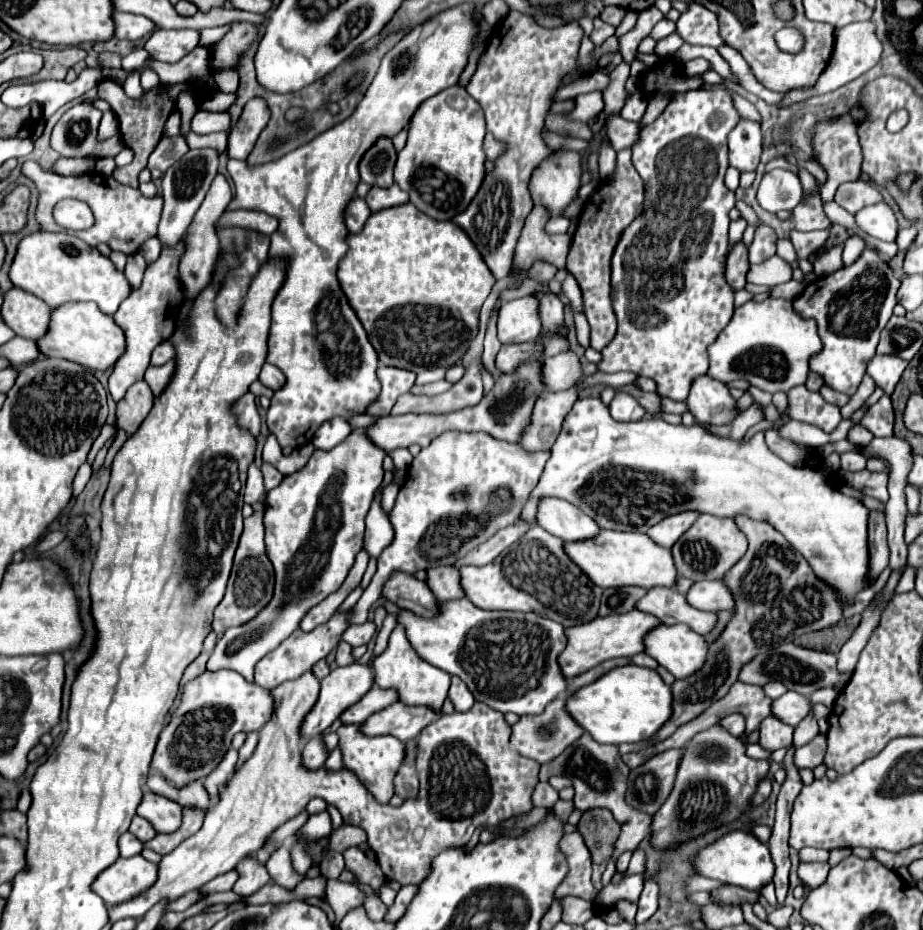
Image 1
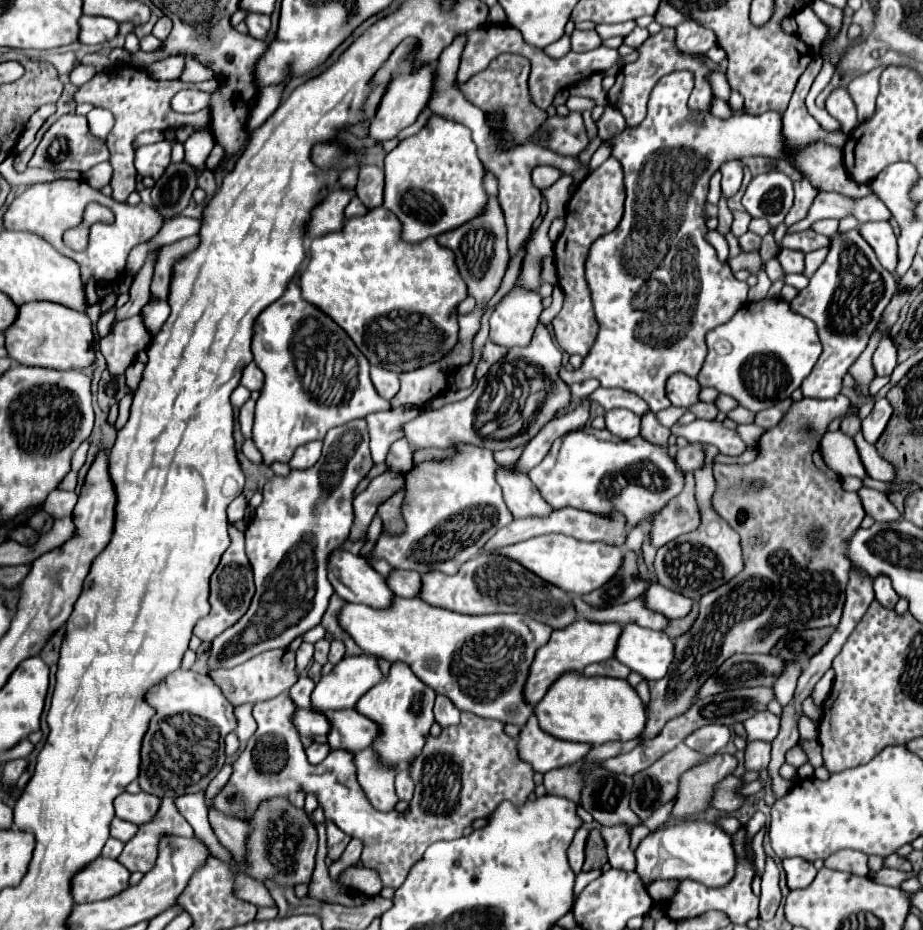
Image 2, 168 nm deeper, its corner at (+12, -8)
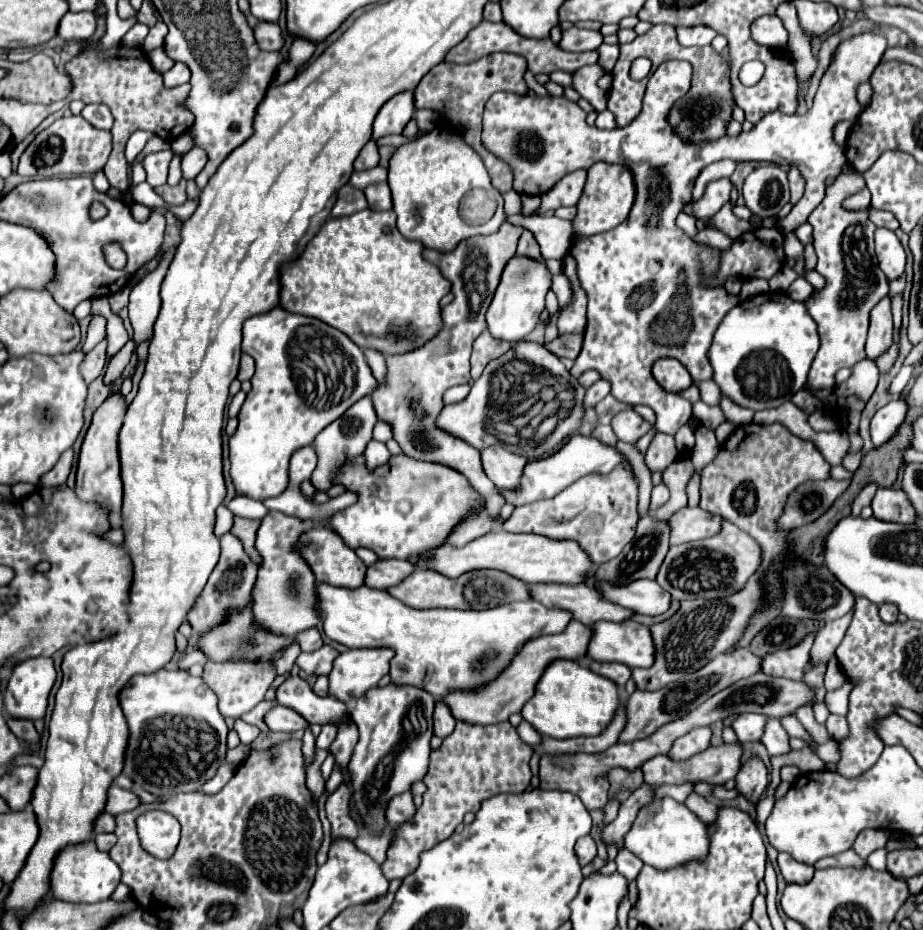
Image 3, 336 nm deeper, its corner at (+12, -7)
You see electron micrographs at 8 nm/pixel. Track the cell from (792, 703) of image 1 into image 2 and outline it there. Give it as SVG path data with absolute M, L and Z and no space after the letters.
M762 711L746 719L744 729L748 741L772 741L780 729L780 717L772 715L770 711Z

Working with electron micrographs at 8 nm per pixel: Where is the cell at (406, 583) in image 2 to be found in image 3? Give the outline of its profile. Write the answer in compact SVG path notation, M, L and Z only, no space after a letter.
M378 560L366 572L366 586L386 590L398 586L414 572L414 564L408 560Z

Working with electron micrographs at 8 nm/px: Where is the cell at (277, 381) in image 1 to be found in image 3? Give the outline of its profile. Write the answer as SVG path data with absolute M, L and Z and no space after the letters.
M242 354L242 360L240 360L240 372L238 372L238 380L240 382L246 382L254 376L254 360L248 356L248 354Z

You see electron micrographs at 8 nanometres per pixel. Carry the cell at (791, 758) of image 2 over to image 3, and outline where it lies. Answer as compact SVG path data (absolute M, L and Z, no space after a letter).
M770 718L770 722L766 724L766 732L762 736L762 742L764 742L770 756L782 756L792 750L790 742L788 742L788 734L784 732L784 728L780 726L780 722L776 718Z

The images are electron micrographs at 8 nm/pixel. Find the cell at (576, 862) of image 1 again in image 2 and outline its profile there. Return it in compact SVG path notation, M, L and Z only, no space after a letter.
M586 819L584 827L578 829L578 833L574 835L574 841L568 849L568 861L570 861L570 867L574 869L574 873L580 873L582 869L582 863L584 863L584 847L586 847L586 839L590 835L590 829L592 829L592 823Z

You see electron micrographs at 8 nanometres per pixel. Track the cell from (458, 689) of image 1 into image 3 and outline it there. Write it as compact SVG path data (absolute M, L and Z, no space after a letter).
M436 700L436 710L434 710L434 734L440 738L446 738L454 730L456 718L452 716L450 708L446 706L444 700Z

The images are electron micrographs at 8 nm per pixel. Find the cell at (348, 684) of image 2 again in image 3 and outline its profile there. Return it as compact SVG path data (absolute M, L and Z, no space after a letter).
M390 648L346 650L334 660L328 694L340 702L358 700L362 694L374 688L384 674L388 674L392 656L394 650Z

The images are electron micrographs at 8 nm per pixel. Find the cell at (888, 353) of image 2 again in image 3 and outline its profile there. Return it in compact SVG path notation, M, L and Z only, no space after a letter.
M886 298L880 300L870 314L870 330L865 344L866 356L875 359L886 352L894 344L892 334L894 334L894 326L890 314L890 298Z

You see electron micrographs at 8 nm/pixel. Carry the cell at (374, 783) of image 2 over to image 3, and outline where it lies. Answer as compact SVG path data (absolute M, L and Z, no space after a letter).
M402 792L394 798L390 798L388 806L386 806L386 822L390 826L398 826L404 820L408 820L414 814L414 802L412 802L412 794L410 792Z

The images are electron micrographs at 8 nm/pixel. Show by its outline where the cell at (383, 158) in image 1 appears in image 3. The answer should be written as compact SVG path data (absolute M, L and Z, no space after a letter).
M376 182L364 188L368 208L370 210L388 210L392 208L392 198L390 198L390 188L388 182Z

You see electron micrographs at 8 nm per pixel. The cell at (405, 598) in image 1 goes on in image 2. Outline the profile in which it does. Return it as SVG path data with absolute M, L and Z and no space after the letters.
M336 549L330 555L328 577L334 593L350 603L364 603L376 609L384 609L394 597L386 585L386 579L376 573L366 559L352 555L346 549Z

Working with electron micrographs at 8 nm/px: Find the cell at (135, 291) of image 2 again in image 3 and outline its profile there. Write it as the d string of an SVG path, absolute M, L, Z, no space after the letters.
M104 338L102 342L96 344L96 348L92 352L88 352L86 360L82 362L82 376L88 384L102 374L102 370L106 366L106 358L108 356L106 356L106 338Z

